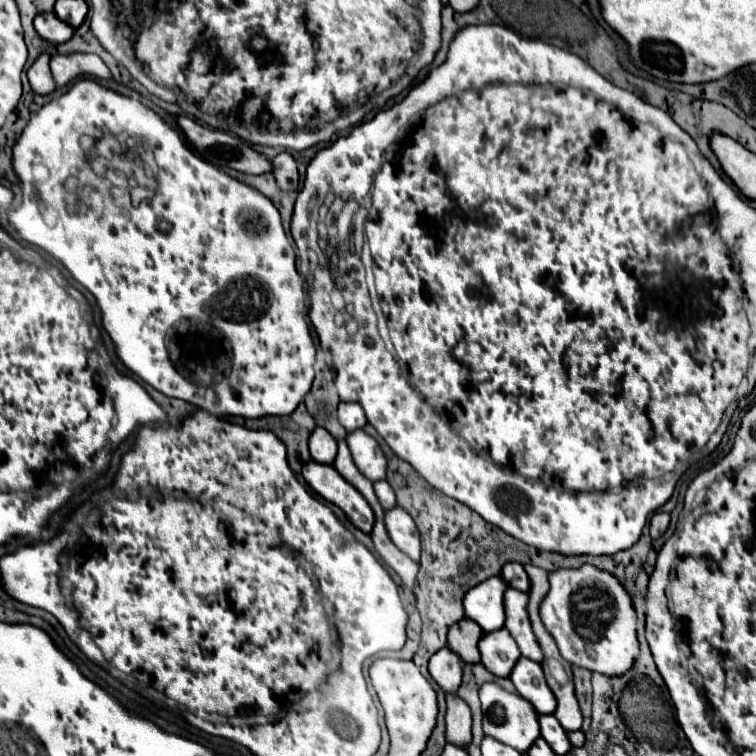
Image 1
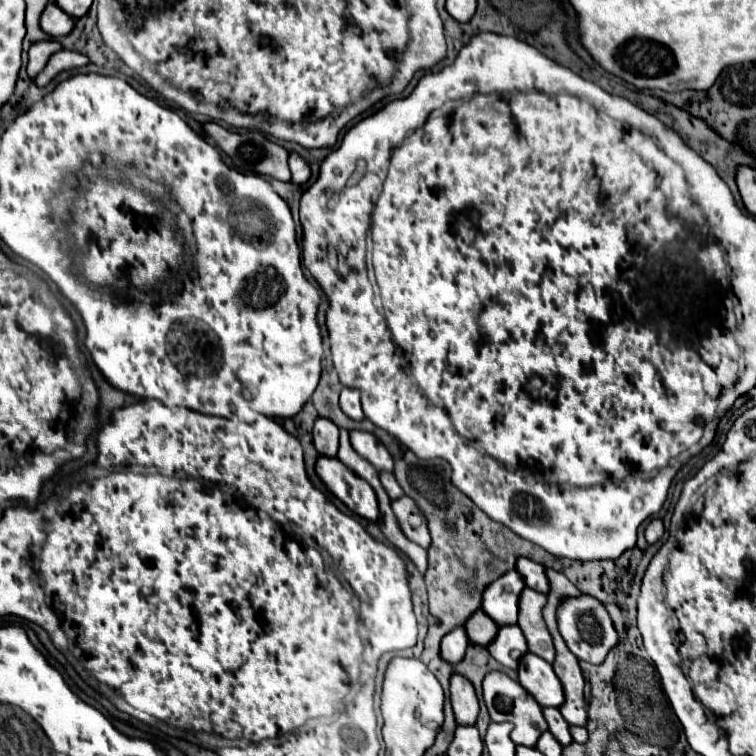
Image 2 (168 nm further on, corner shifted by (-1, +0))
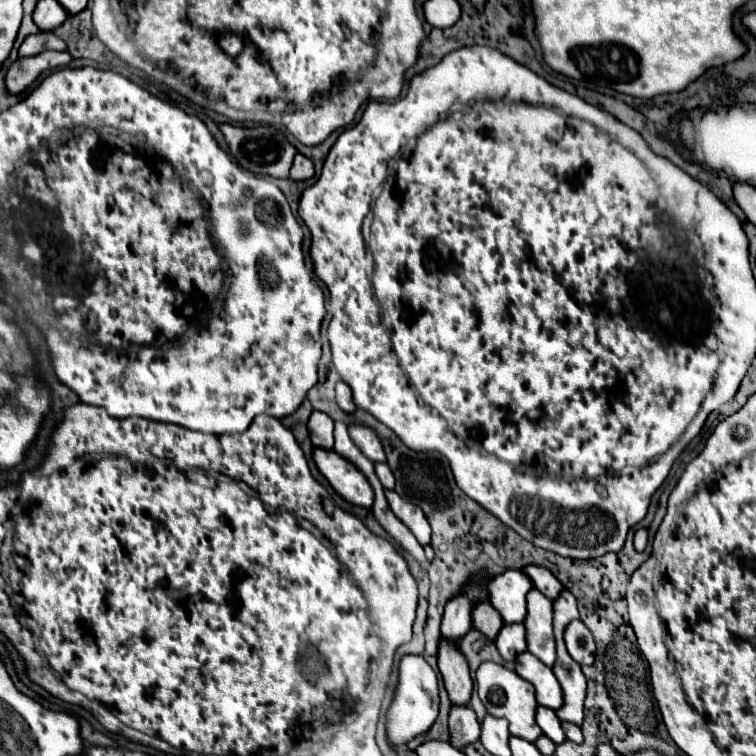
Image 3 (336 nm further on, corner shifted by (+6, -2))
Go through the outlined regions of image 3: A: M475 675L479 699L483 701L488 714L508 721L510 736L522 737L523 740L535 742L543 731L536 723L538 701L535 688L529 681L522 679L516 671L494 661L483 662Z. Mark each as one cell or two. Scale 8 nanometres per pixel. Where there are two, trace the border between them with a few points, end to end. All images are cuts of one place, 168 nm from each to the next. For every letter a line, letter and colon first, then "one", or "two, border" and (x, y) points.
A: one

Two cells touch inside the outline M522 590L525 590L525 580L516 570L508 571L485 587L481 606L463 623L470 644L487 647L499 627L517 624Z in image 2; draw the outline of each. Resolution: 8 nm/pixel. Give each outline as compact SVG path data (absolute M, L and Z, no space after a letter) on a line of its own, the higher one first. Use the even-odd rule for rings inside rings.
M516 570L508 571L485 587L479 609L497 623L498 628L517 624L522 590L525 590L525 580Z
M478 608L465 623L466 635L470 644L478 644L481 647L487 647L494 637L498 634L498 624Z

